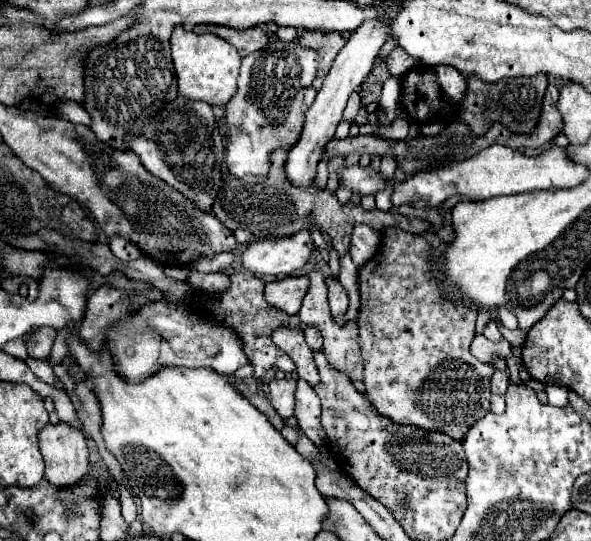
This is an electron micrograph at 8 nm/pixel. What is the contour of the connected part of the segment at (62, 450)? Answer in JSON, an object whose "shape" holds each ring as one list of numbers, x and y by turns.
{"shape":[[58,423,46,425,38,437,46,463,44,477,52,487,72,487,88,477,88,449,80,431,66,423]]}

